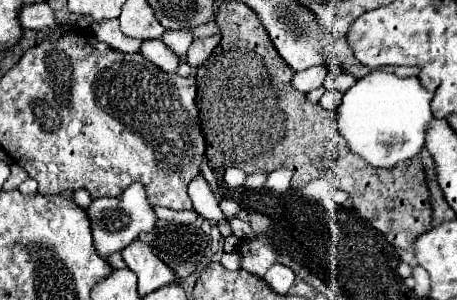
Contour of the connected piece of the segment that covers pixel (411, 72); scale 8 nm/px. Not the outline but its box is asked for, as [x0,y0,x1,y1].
[382,66,420,78]

